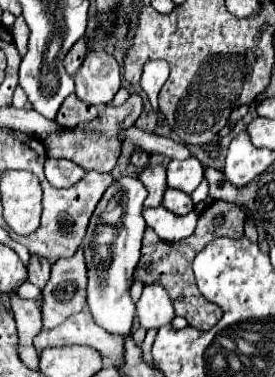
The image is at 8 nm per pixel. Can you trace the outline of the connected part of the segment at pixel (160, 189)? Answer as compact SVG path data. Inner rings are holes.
M150 165L148 169L142 169L138 173L138 179L148 189L148 197L144 201L144 207L158 207L162 203L162 199L164 199L164 191L168 189L166 169L162 165Z

